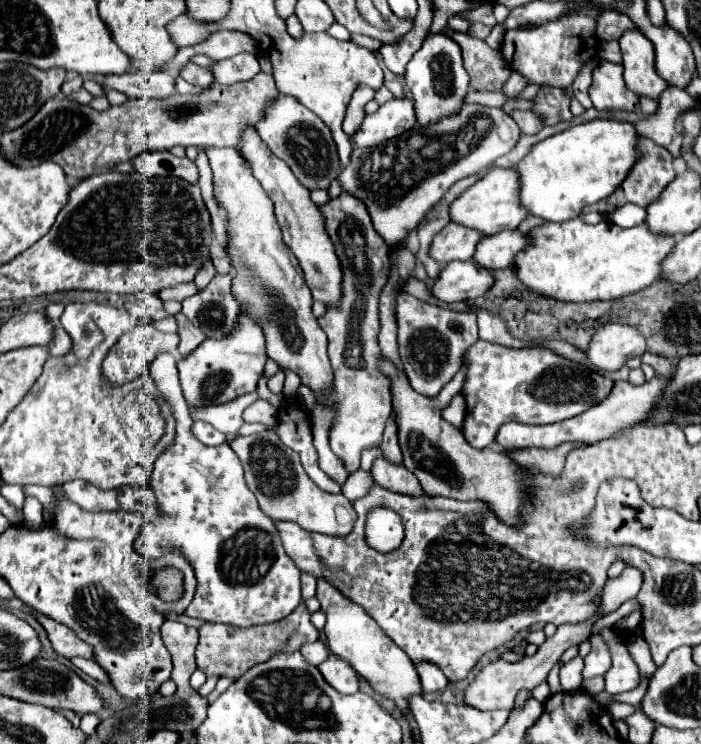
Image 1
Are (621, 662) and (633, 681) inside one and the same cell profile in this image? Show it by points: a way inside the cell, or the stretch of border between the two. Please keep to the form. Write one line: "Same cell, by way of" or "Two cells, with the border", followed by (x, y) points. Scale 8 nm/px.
Same cell, by way of (627, 672)

